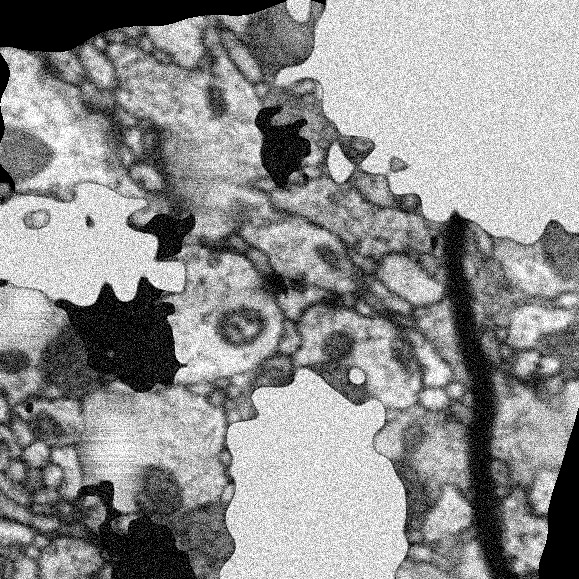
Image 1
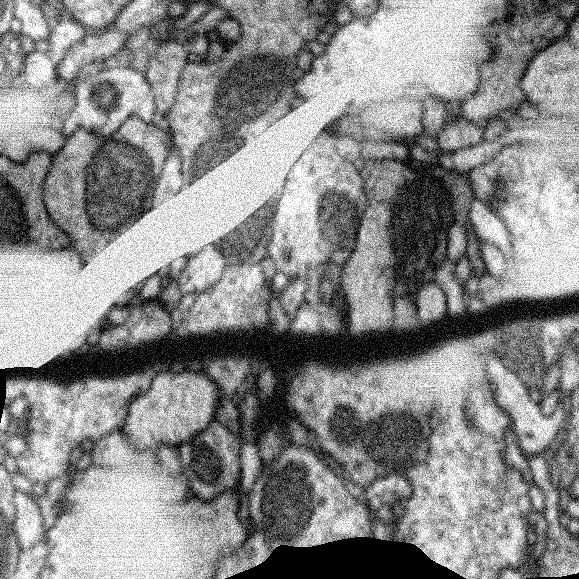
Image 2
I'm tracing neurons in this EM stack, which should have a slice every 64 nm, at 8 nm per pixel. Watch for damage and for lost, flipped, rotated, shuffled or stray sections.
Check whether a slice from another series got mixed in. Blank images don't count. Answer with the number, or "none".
none

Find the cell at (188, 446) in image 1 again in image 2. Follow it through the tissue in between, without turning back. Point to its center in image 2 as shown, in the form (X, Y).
(366, 394)

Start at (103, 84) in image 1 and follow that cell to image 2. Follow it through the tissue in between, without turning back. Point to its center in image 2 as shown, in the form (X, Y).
(30, 528)

